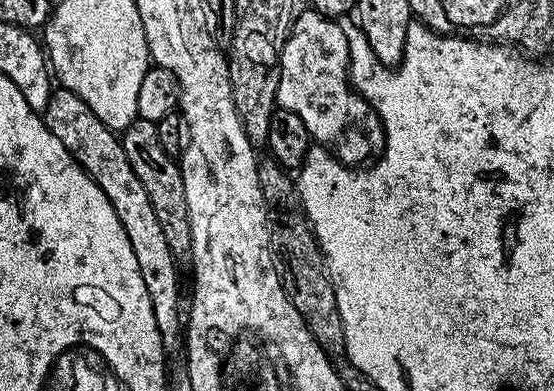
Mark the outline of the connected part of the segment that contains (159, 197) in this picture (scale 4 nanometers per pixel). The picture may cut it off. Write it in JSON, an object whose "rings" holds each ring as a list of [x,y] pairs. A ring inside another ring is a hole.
{"rings":[[[138,116],[128,123],[122,132],[120,143],[126,152],[126,160],[130,160],[130,168],[134,168],[134,176],[138,176],[142,188],[146,188],[146,196],[150,196],[154,216],[158,216],[158,224],[162,224],[170,252],[177,260],[183,259],[183,254],[184,257],[191,255],[192,237],[190,212],[186,208],[186,184],[182,180],[177,159],[166,156],[166,148],[162,148],[162,140],[158,140],[156,123]]]}

